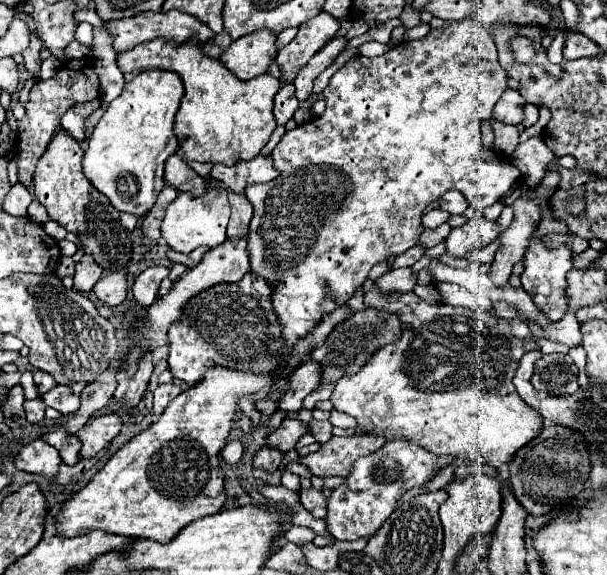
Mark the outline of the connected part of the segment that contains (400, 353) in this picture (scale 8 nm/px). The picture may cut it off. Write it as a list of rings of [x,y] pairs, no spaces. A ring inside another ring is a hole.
[[[371,288],[365,294],[365,306],[399,314],[403,336],[377,350],[355,376],[343,376],[335,384],[331,394],[333,410],[353,416],[359,430],[385,436],[387,440],[403,438],[439,456],[453,454],[455,458],[469,458],[495,468],[511,462],[513,454],[539,434],[543,428],[541,416],[525,404],[513,386],[519,358],[529,350],[537,350],[533,338],[515,338],[507,322],[491,314],[449,304],[427,304],[415,292],[383,296],[377,288]]]

